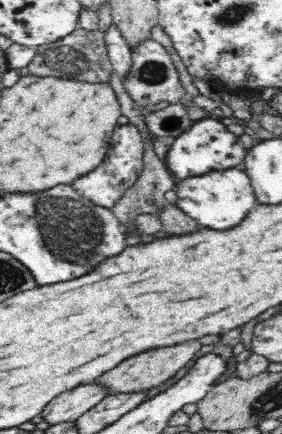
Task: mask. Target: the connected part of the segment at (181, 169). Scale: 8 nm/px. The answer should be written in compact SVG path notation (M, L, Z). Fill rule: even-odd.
M213 116L203 117L193 122L192 126L178 135L171 144L165 157L166 168L181 181L212 173L212 171L232 170L241 167L248 155L246 147L241 145L239 138L227 130L220 119Z

